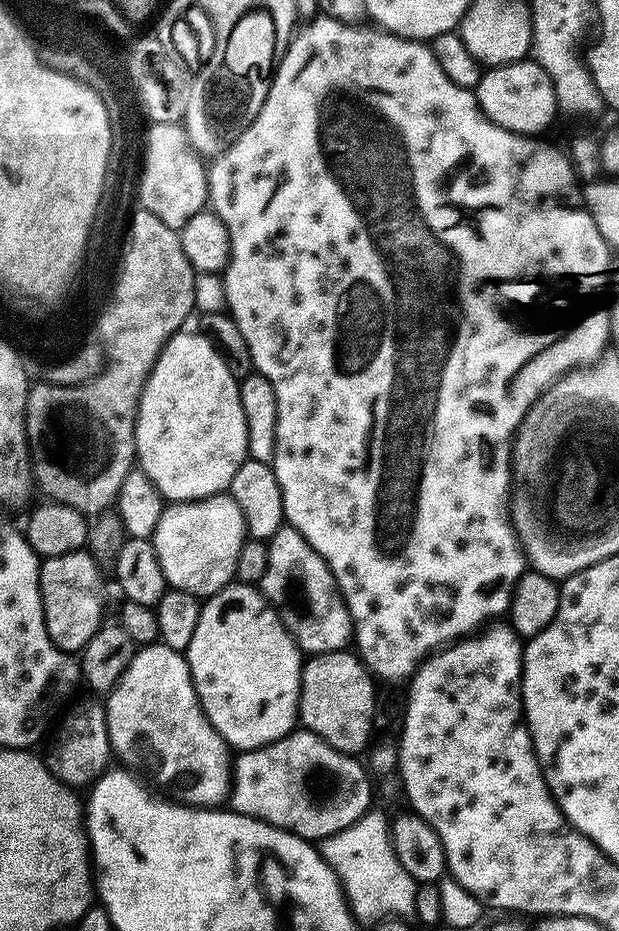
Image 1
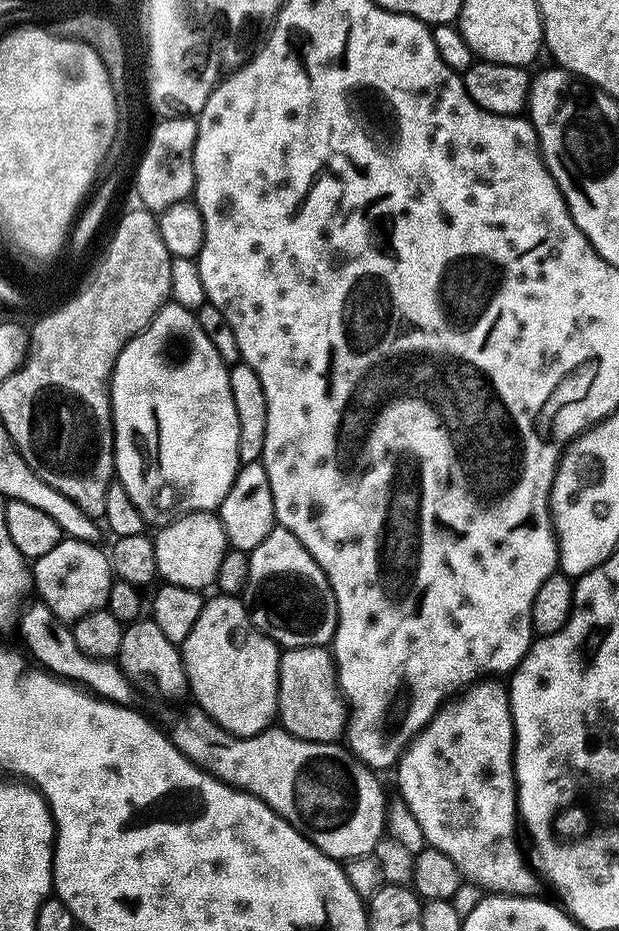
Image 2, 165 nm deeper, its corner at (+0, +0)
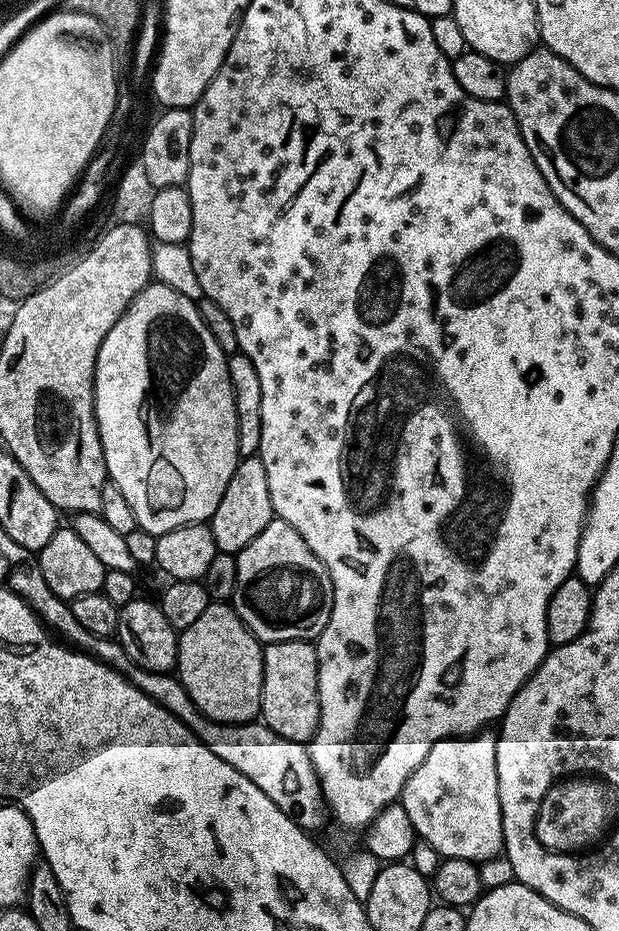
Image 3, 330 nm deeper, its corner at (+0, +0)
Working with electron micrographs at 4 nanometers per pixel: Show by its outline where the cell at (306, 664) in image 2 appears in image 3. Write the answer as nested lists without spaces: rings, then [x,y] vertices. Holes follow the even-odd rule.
[[[310,640],[264,644],[264,673],[259,719],[265,728],[290,742],[307,745],[320,729],[318,654]]]

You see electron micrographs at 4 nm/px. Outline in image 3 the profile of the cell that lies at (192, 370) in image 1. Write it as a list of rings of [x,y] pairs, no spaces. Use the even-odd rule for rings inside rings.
[[[150,282],[146,285],[128,303],[128,308],[116,319],[114,326],[110,326],[106,338],[100,343],[92,397],[96,403],[96,425],[102,444],[104,465],[108,471],[108,480],[114,486],[118,486],[118,490],[122,490],[122,498],[130,502],[130,510],[134,510],[134,518],[138,527],[157,537],[187,524],[211,521],[214,510],[218,510],[218,502],[222,502],[222,494],[226,494],[226,486],[230,486],[230,478],[242,457],[238,450],[236,403],[230,386],[228,356],[218,346],[218,342],[214,342],[214,334],[206,330],[206,322],[202,322],[202,314],[197,301],[186,298],[186,294],[178,294],[178,290],[170,290],[170,286],[159,282]]]

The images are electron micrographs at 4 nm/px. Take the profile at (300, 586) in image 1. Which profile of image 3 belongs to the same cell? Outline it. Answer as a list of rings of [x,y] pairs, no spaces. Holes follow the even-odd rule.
[[[273,518],[241,552],[235,553],[238,576],[234,578],[234,594],[230,601],[232,608],[238,614],[241,622],[248,627],[248,631],[264,644],[274,642],[290,642],[291,640],[320,639],[326,622],[330,622],[330,610],[332,609],[332,579],[326,570],[326,566],[306,546],[302,534],[294,530],[285,520]]]

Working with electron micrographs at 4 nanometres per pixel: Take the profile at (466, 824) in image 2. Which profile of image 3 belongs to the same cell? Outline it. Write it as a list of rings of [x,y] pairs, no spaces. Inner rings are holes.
[[[481,730],[475,736],[462,736],[451,740],[439,740],[434,742],[434,746],[430,750],[430,754],[426,754],[426,758],[422,762],[422,766],[418,766],[418,770],[414,770],[414,774],[410,774],[410,778],[406,782],[403,794],[400,795],[399,803],[404,805],[406,814],[410,814],[410,822],[414,826],[417,837],[426,842],[430,842],[430,846],[434,846],[434,850],[440,852],[444,858],[462,858],[463,860],[471,860],[473,862],[483,862],[492,860],[494,857],[501,855],[504,846],[504,835],[502,834],[502,806],[498,798],[498,762],[496,761],[496,736],[488,730]]]

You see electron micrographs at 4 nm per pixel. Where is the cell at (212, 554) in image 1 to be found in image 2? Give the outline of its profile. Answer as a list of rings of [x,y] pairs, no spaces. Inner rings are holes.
[[[212,512],[180,514],[173,524],[155,533],[154,543],[157,573],[167,583],[197,590],[211,589],[215,585],[218,566],[222,566],[222,558],[230,547],[219,515]]]

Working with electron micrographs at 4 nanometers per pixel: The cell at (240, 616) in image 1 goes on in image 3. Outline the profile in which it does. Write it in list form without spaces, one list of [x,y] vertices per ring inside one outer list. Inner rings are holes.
[[[212,602],[194,624],[179,633],[176,645],[176,666],[185,690],[204,715],[223,724],[247,724],[255,721],[260,714],[262,674],[264,673],[264,649],[228,602]]]

